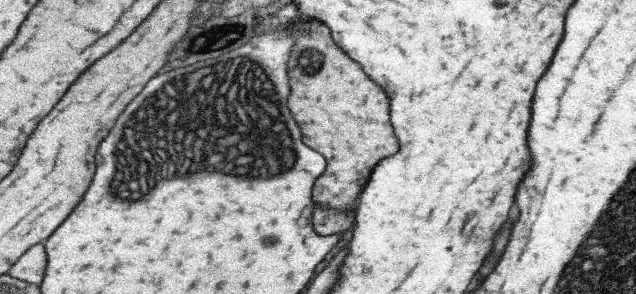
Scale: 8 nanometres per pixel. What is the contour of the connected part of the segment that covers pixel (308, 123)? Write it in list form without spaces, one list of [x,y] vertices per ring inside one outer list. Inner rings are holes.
[[[302,18],[299,19],[297,23],[290,23],[290,25],[294,25],[298,31],[298,37],[295,39],[295,47],[293,47],[293,51],[291,51],[289,68],[291,91],[293,91],[293,93],[291,93],[291,111],[295,113],[295,119],[299,121],[299,125],[303,125],[303,137],[305,137],[307,145],[311,145],[313,149],[319,149],[319,153],[323,153],[323,155],[327,157],[327,161],[329,161],[326,173],[322,177],[319,177],[318,183],[315,184],[314,201],[316,205],[321,205],[323,209],[331,207],[331,209],[339,209],[339,211],[351,211],[353,204],[360,200],[360,196],[369,182],[369,177],[371,177],[371,173],[374,173],[375,167],[379,165],[379,161],[385,160],[391,155],[394,156],[395,153],[401,149],[401,147],[399,147],[398,134],[396,131],[393,131],[394,125],[391,121],[391,97],[381,85],[377,85],[377,83],[367,75],[366,70],[358,61],[355,61],[350,54],[335,43],[331,28],[327,27],[327,24],[319,19]]]

